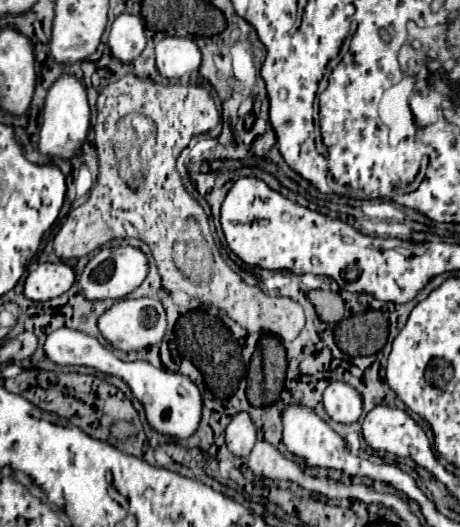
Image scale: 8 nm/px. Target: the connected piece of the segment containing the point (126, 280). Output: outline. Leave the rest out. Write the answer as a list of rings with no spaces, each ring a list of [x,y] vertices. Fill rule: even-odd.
[[[132,246],[102,248],[84,266],[84,270],[80,274],[80,280],[78,280],[78,288],[80,288],[80,294],[90,302],[118,300],[118,298],[128,296],[134,288],[138,288],[144,282],[146,274],[148,274],[148,262],[146,262],[146,256],[142,254],[142,250],[132,248]]]

